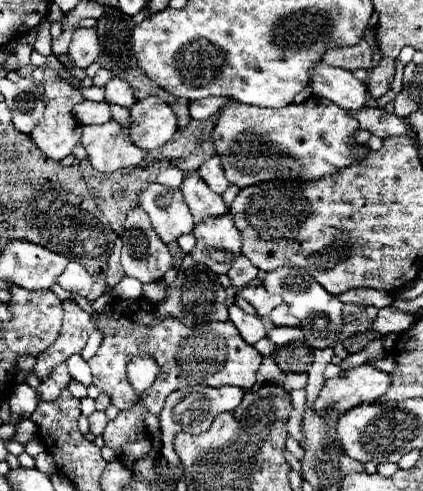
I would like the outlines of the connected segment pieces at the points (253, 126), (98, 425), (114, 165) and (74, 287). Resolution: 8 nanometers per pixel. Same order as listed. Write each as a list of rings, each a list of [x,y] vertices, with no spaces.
[[[309,96],[301,104],[289,104],[279,110],[259,108],[259,106],[249,106],[249,104],[239,104],[235,100],[229,100],[219,110],[219,118],[215,122],[211,138],[217,156],[221,158],[227,180],[239,188],[247,188],[251,184],[259,184],[267,180],[311,182],[323,176],[337,174],[341,168],[347,168],[349,164],[359,162],[369,154],[367,146],[355,142],[357,130],[359,130],[359,122],[347,110],[341,110],[337,104],[331,104],[331,100],[323,100],[319,96]]]
[[[93,412],[91,416],[89,416],[89,428],[91,428],[91,434],[95,434],[95,436],[101,436],[103,434],[103,430],[105,430],[105,426],[107,426],[107,416],[105,416],[105,412]]]
[[[107,122],[103,126],[83,126],[81,146],[87,150],[87,158],[89,158],[91,166],[99,172],[115,172],[121,168],[135,168],[147,156],[145,150],[139,150],[131,142],[129,132],[123,132],[117,122]]]
[[[71,260],[71,262],[67,264],[67,268],[63,270],[63,274],[59,276],[57,284],[59,284],[63,290],[71,292],[73,296],[83,296],[83,298],[87,298],[89,292],[91,292],[91,288],[93,288],[93,278],[89,276],[89,272],[87,272],[79,262]]]

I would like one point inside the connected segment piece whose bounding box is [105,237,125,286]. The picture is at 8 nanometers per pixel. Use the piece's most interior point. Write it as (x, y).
(114, 274)

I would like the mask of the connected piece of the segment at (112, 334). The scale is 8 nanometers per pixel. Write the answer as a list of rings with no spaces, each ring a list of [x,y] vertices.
[[[145,298],[141,300],[113,300],[111,312],[99,314],[95,320],[97,330],[103,334],[103,342],[97,350],[97,354],[87,362],[93,372],[93,384],[105,392],[111,398],[111,404],[119,410],[127,410],[137,400],[141,400],[133,388],[129,386],[125,376],[127,362],[137,352],[149,352],[157,360],[161,372],[157,380],[143,392],[143,404],[147,410],[155,412],[159,416],[165,398],[183,388],[183,382],[189,386],[203,384],[203,386],[239,386],[243,390],[251,390],[255,380],[255,374],[259,370],[259,364],[263,356],[249,346],[237,332],[235,324],[231,320],[225,322],[207,322],[197,326],[185,326],[181,320],[175,320],[175,316],[161,318],[157,314],[157,306],[149,304]]]

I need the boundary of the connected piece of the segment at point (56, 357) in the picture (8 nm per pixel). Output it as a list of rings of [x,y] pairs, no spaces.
[[[65,300],[63,312],[65,314],[59,338],[53,342],[51,348],[37,356],[35,374],[39,380],[47,380],[47,376],[51,376],[57,364],[65,362],[73,354],[79,354],[87,344],[91,316],[75,300]]]

